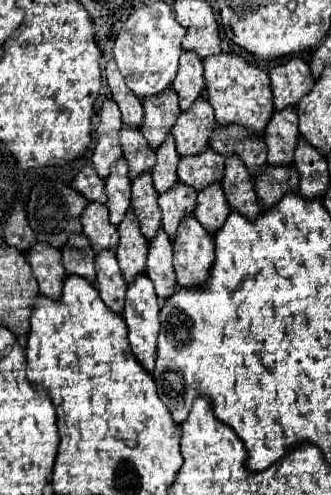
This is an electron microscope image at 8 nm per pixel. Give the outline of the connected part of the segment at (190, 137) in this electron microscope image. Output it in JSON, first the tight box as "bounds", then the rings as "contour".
{"bounds":[171,98,217,158],"contour":[[[199,98],[195,106],[179,114],[179,120],[171,130],[177,144],[177,154],[183,158],[201,154],[209,146],[209,138],[215,126],[217,122],[211,104],[205,98]]]}

